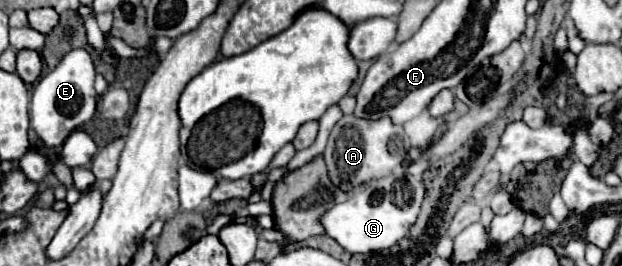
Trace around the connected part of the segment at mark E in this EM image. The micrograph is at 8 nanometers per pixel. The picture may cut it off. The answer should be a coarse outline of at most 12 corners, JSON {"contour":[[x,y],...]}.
{"contour":[[71,50],[31,94],[31,128],[61,146],[95,114],[95,66]]}

